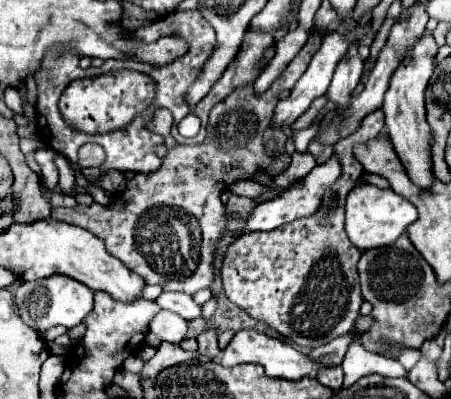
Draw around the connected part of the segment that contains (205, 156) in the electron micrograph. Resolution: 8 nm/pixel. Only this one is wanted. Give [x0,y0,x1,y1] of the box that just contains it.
[51,32,323,296]

